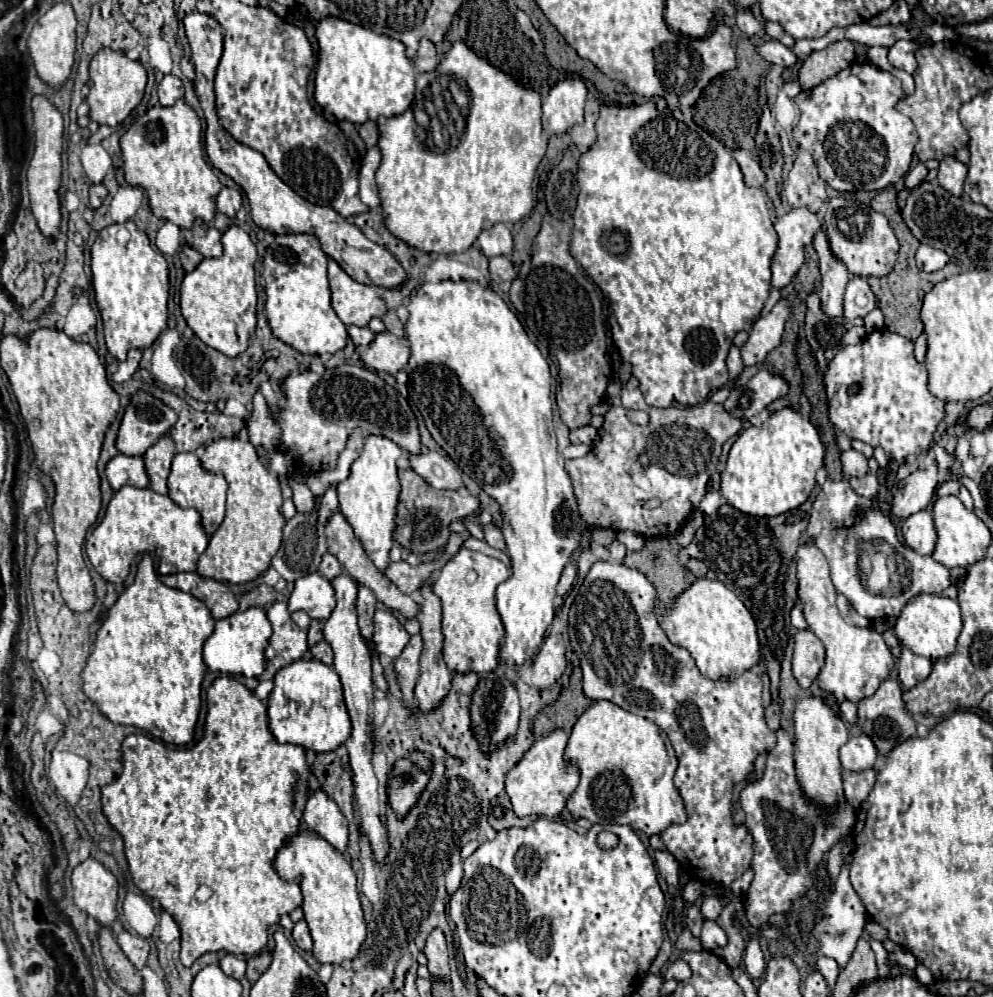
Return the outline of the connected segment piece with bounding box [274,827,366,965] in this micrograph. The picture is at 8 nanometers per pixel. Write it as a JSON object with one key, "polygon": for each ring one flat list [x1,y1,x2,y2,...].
{"polygon":[[302,827,300,833,292,837,288,845,276,853,274,867,284,881,300,879,304,895,302,909,312,933,314,957,320,963,330,965,342,965,342,961,358,957,360,947,366,941,366,921,356,889,356,875,348,859,342,853,338,853,332,845,328,845,324,839,316,837,316,833]]}

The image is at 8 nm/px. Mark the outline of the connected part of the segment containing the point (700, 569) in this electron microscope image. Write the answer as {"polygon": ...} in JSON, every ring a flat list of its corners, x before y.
{"polygon":[[690,557,690,559,686,559,686,561,684,561,684,567,686,567,686,569,690,569,696,577,704,577,704,575,708,573,706,563,702,563,700,559,692,559,692,557]]}

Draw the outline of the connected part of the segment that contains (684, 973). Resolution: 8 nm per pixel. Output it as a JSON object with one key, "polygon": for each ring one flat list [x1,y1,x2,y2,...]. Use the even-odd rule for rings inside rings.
{"polygon":[[676,961,676,963,670,963,666,973,664,973,664,981,670,981,670,979,676,979,676,981,688,981,692,977,692,971,688,971,688,965,684,961]]}

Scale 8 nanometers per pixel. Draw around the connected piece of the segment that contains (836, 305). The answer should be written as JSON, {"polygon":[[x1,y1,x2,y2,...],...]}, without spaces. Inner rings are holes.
{"polygon":[[820,227,814,235,814,249,820,259,820,273,822,273,822,309,836,321,842,321,842,299,844,299,844,285,848,283,848,269,846,265,832,253,828,235]]}

